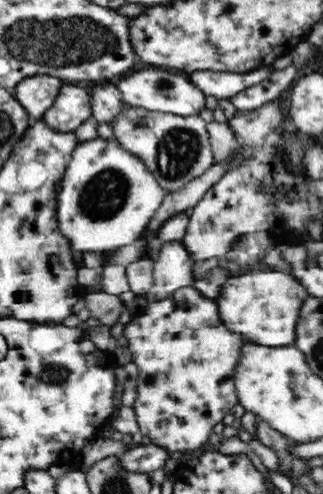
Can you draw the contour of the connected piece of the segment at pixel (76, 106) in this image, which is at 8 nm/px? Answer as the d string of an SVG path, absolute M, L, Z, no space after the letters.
M65 84L59 88L51 108L38 121L53 132L74 132L81 122L91 117L88 92L77 85Z

